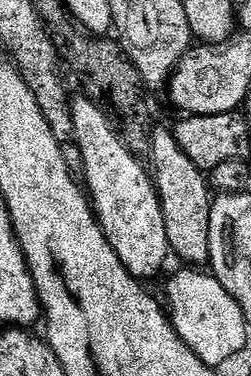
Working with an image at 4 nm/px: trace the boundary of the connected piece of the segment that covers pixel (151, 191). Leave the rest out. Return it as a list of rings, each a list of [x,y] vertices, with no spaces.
[[[84,95],[74,96],[73,103],[73,134],[77,140],[77,146],[81,148],[83,155],[84,184],[87,186],[88,196],[91,198],[94,213],[101,223],[101,230],[107,235],[115,255],[127,267],[130,275],[138,279],[153,277],[165,265],[165,260],[170,260],[171,250],[167,239],[167,227],[161,210],[161,200],[157,197],[156,184],[145,169],[140,160],[133,156],[133,152],[125,146],[120,133],[110,121],[105,111],[99,108],[94,101],[90,101]]]

